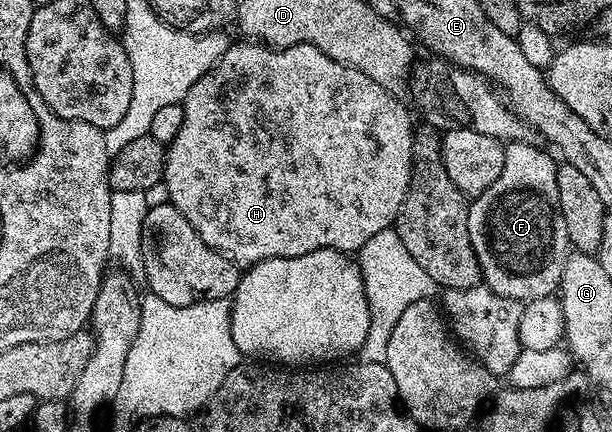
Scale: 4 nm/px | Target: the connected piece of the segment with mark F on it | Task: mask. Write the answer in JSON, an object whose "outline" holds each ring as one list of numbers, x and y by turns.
{"outline":[[527,140,509,142,499,178,467,206,469,241,482,269,482,281,486,288,496,291,496,295,523,303,559,292,568,250,571,248,568,227,564,227,564,215,558,206,560,191,556,191,556,171,559,162,530,144]]}

